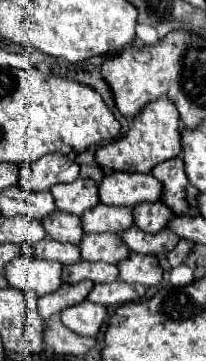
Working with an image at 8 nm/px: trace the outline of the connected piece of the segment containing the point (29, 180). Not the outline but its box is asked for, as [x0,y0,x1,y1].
[21,153,79,191]

